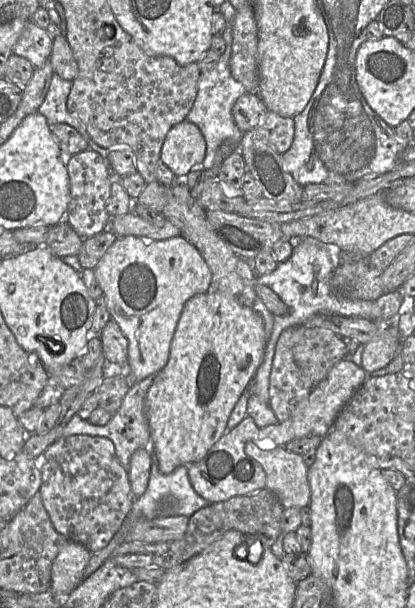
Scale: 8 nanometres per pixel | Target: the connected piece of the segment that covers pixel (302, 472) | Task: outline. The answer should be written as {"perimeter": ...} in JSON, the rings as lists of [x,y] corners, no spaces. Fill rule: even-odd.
{"perimeter":[[[253,441],[246,444],[245,453],[261,464],[266,473],[266,488],[280,499],[285,509],[309,506],[309,467],[303,456],[287,451],[282,446],[262,450]]]}

